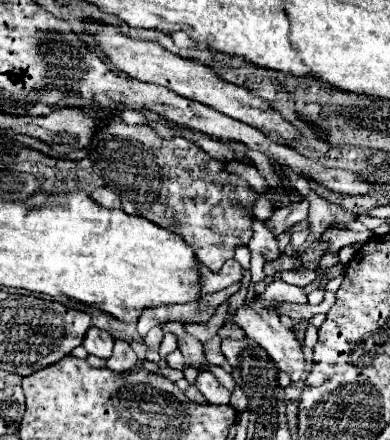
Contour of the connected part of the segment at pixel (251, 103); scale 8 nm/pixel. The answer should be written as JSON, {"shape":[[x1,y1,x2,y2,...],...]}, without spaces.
{"shape":[[86,22,86,28,90,34,94,34,94,40,100,44,100,48,104,50,104,54,110,58,110,62,122,70,124,74,128,74,130,78,136,78,136,80,142,80,142,82,152,82,152,84,158,84,158,86,164,86,164,88,170,88,172,92,176,92,178,96,184,96,184,98,190,98,190,100,196,100,204,106,210,106,230,118,236,118,240,122,246,122,246,124,252,124,254,128,258,130,268,130,268,132,276,132,280,134,284,140,292,140,292,138,298,138,298,130,286,122,278,112,274,112,266,100,260,100,258,96,254,96,252,92,248,92,246,88,242,86,236,86,236,84,230,84,230,82,224,82,222,78,218,78,214,74,212,68,196,62,196,60,184,60,184,58,178,58,174,56,172,52,164,50,160,44,156,42,142,42,142,40,132,40,124,34,118,32,116,26,104,26,104,24,98,24,98,22]]}

